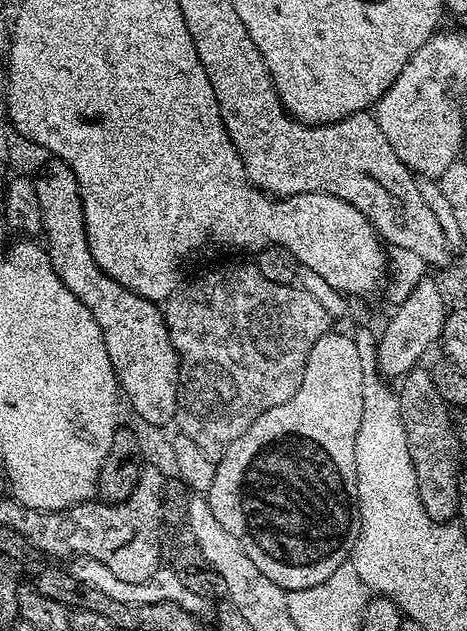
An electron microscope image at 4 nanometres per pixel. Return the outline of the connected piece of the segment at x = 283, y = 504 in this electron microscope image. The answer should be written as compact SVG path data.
M329 330L314 342L302 386L298 386L294 398L282 402L282 406L268 408L266 414L262 414L262 418L258 418L258 422L226 450L224 457L216 461L214 482L206 493L210 510L214 510L218 522L242 542L254 566L258 566L270 582L288 592L306 590L318 586L318 582L326 582L338 566L349 563L359 534L354 446L362 422L365 376L355 339L336 331Z

